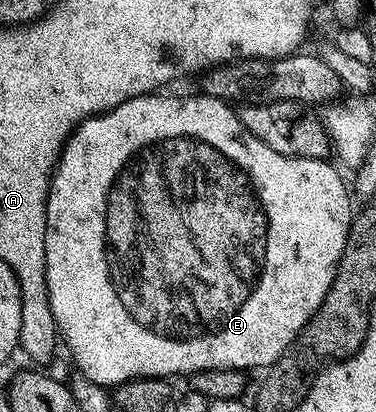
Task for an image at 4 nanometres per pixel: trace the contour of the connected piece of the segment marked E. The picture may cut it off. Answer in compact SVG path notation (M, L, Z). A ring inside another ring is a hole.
M161 93L141 95L129 103L121 103L119 107L113 107L111 111L104 111L101 115L93 115L85 119L82 124L74 128L71 136L62 148L58 156L58 165L54 168L54 174L50 181L50 196L46 199L46 284L52 293L50 304L54 320L58 326L58 334L70 346L74 354L75 363L82 369L81 374L85 378L101 384L107 389L113 388L128 379L139 377L171 377L170 375L183 375L189 377L198 371L208 369L247 369L246 367L269 368L270 364L276 362L283 355L294 338L306 328L306 322L312 318L320 309L332 281L336 277L336 269L340 257L344 253L344 245L348 241L350 224L352 222L352 210L350 211L350 195L348 183L342 180L342 175L326 159L299 159L296 155L281 155L276 149L268 149L264 141L260 141L252 133L248 133L246 126L240 121L237 110L227 100L217 99L211 95L201 93L190 96L187 99L167 99Z

